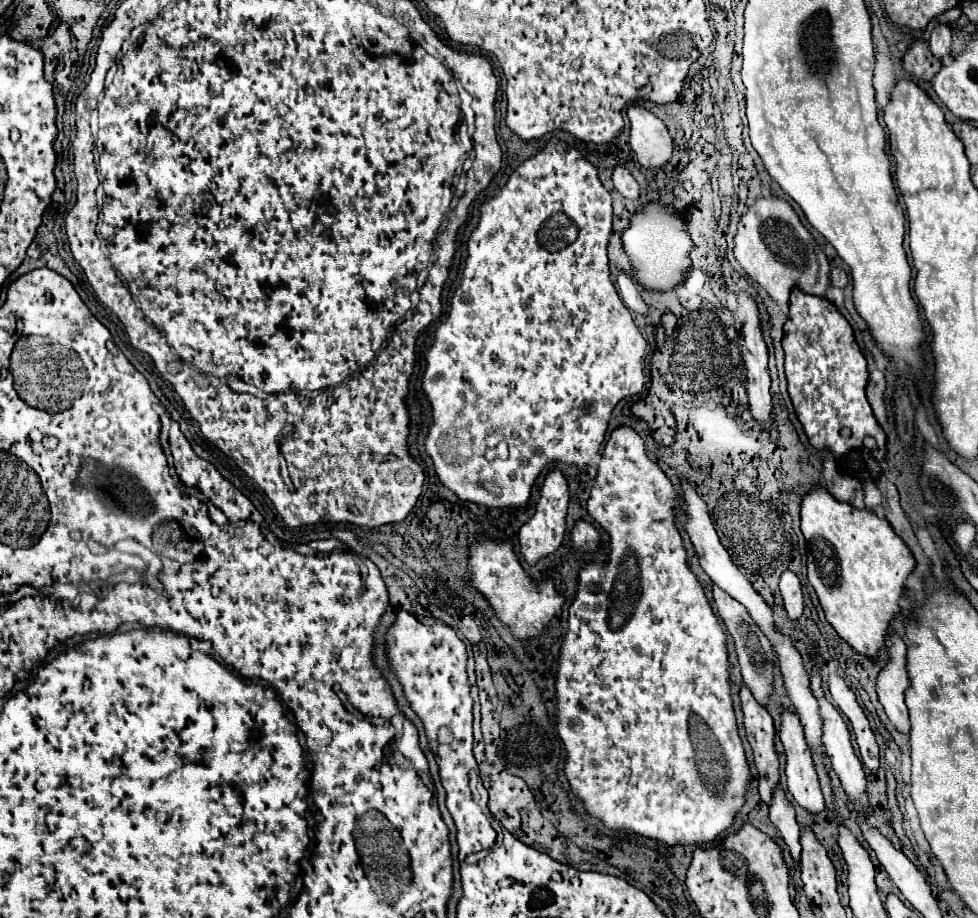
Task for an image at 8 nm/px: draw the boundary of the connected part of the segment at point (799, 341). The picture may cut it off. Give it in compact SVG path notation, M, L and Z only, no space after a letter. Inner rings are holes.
M793 289L783 351L789 397L809 443L815 449L829 449L843 475L851 475L859 483L877 483L881 477L881 461L887 455L887 437L865 397L869 379L867 361L855 343L847 319L827 299ZM845 427L851 431L849 437L841 437L839 433Z

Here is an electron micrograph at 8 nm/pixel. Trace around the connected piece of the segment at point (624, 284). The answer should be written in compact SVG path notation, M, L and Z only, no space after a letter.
M619 271L619 275L617 275L617 285L619 285L619 293L621 293L623 303L625 303L631 311L635 311L635 313L639 313L639 315L647 315L649 307L647 307L647 303L641 299L641 295L637 293L637 287L635 287L633 279L631 279L625 271Z

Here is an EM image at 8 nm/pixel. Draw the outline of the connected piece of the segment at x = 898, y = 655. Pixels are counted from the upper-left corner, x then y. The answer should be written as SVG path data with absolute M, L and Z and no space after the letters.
M893 635L893 645L889 649L889 661L881 669L877 677L877 695L879 701L899 733L909 733L911 723L905 705L905 691L909 689L909 675L907 675L907 647L901 637Z

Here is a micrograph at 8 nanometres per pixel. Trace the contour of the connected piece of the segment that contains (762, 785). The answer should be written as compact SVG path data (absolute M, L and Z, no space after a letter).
M743 685L739 691L741 709L745 715L747 741L751 743L755 765L759 771L759 795L769 805L775 787L779 785L779 759L775 753L775 729L773 719L765 707L761 707L751 691Z

